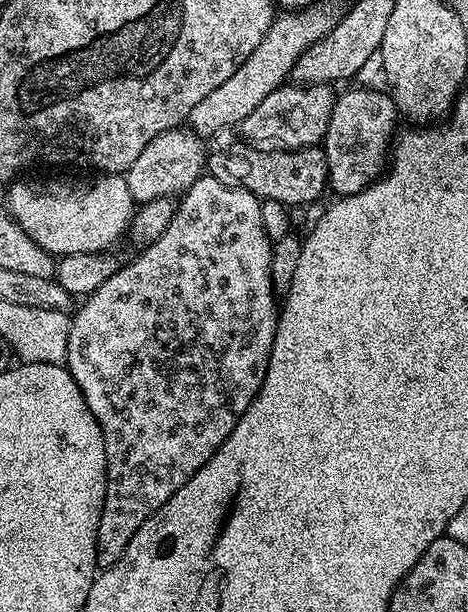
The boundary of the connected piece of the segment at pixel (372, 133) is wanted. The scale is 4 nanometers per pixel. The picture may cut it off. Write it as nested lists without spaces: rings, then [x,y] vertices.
[[[357,87],[342,95],[340,92],[334,98],[323,150],[329,166],[328,186],[332,190],[334,187],[338,196],[354,195],[377,182],[387,167],[387,152],[398,130],[397,119],[399,120],[397,104],[388,90],[368,91],[365,87]]]

